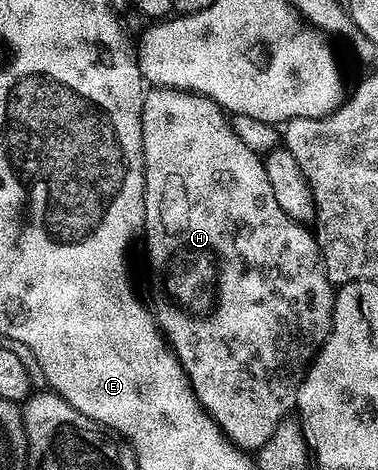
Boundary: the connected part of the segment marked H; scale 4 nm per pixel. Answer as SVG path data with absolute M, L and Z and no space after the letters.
M152 87L145 92L144 106L142 107L142 143L144 144L144 228L142 230L142 242L148 248L148 265L152 268L152 301L150 300L151 308L154 310L156 324L160 326L161 333L164 334L167 342L176 352L176 357L184 365L186 375L192 384L192 390L195 391L196 397L202 403L203 407L220 425L220 430L225 437L230 438L239 449L245 451L258 451L268 440L270 435L276 430L276 426L282 418L285 418L287 413L296 404L296 392L300 386L300 380L304 378L305 367L312 364L312 359L315 357L318 350L324 345L325 339L330 335L330 327L332 326L332 298L334 296L334 287L329 283L328 277L324 274L324 263L320 259L320 248L316 242L313 230L307 224L291 221L286 215L286 211L282 211L282 207L278 207L278 199L274 199L274 190L270 187L270 179L266 179L266 167L264 166L263 156L254 151L250 151L250 147L246 147L246 143L242 143L242 139L238 137L229 114L220 108L217 101L212 101L211 98L201 95L198 92L189 91L183 88L167 88L167 87Z

